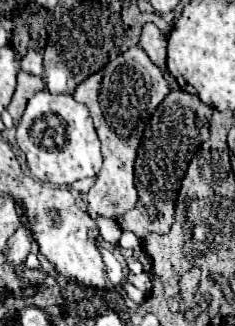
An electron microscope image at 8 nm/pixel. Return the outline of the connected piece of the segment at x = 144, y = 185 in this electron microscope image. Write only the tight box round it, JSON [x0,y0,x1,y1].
[117,90,211,238]

